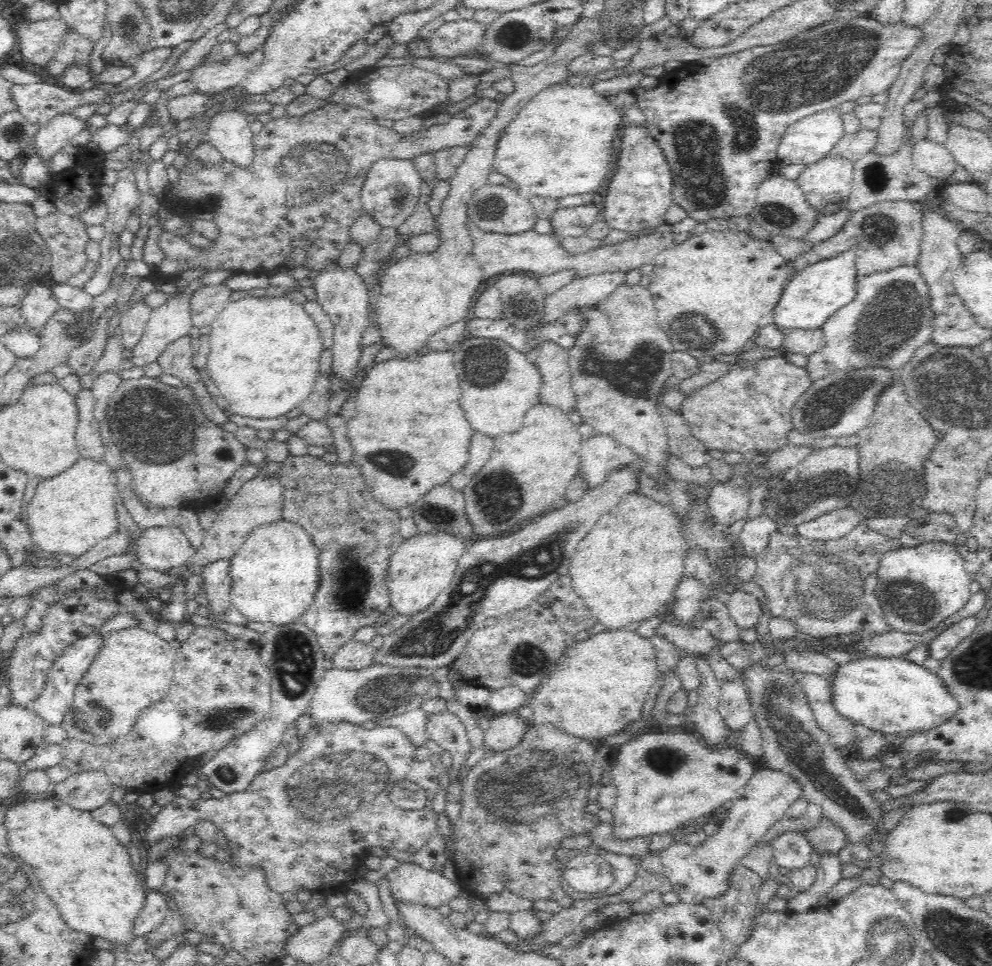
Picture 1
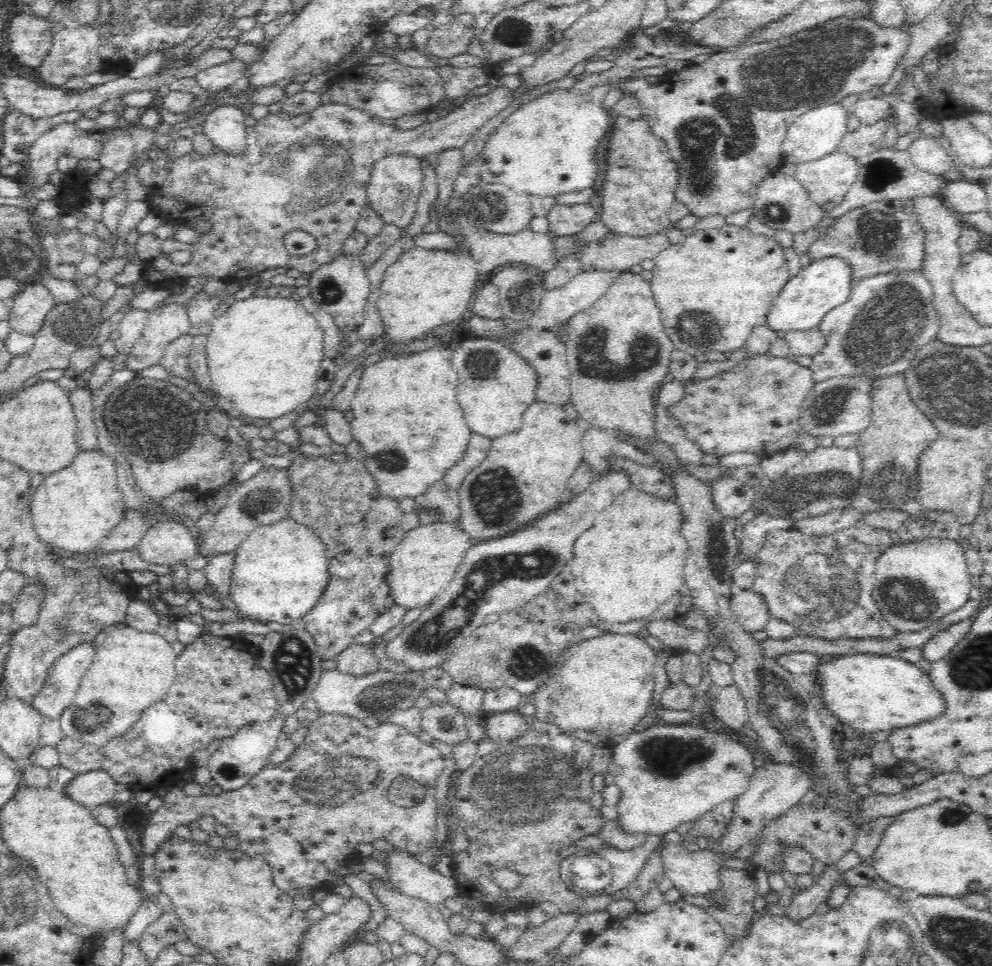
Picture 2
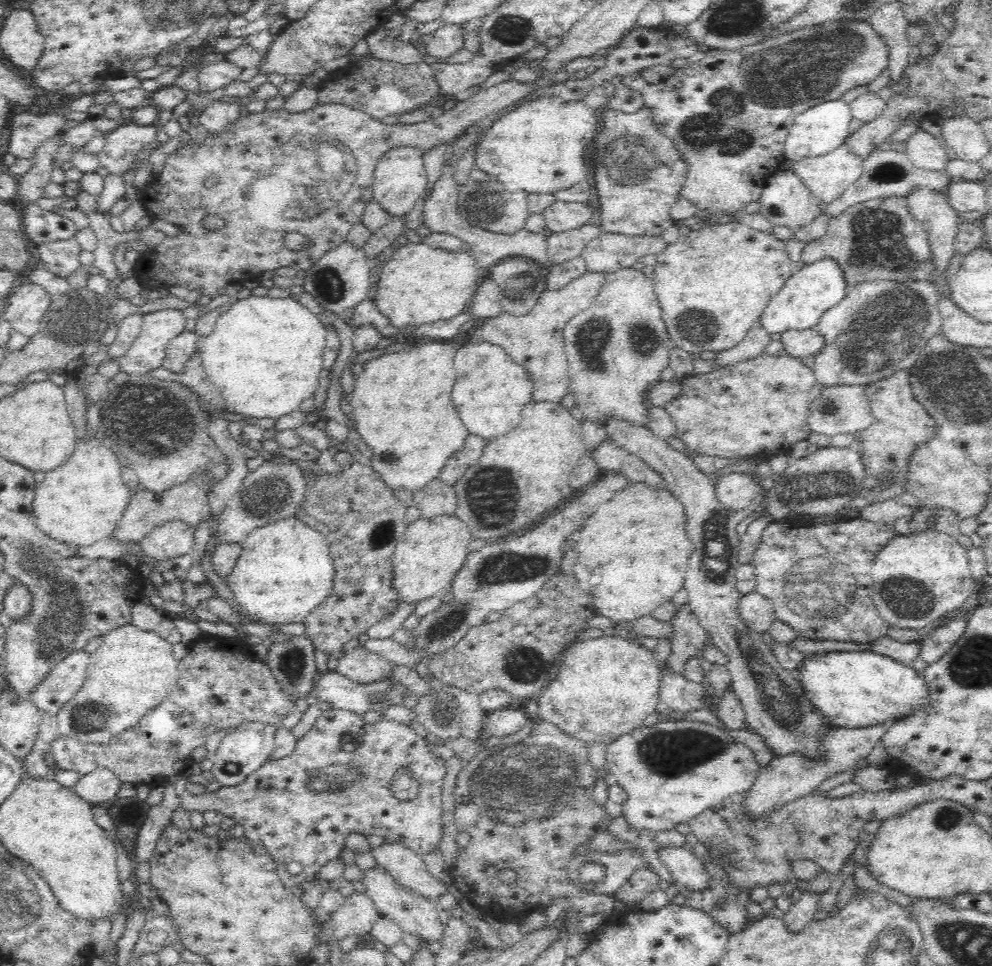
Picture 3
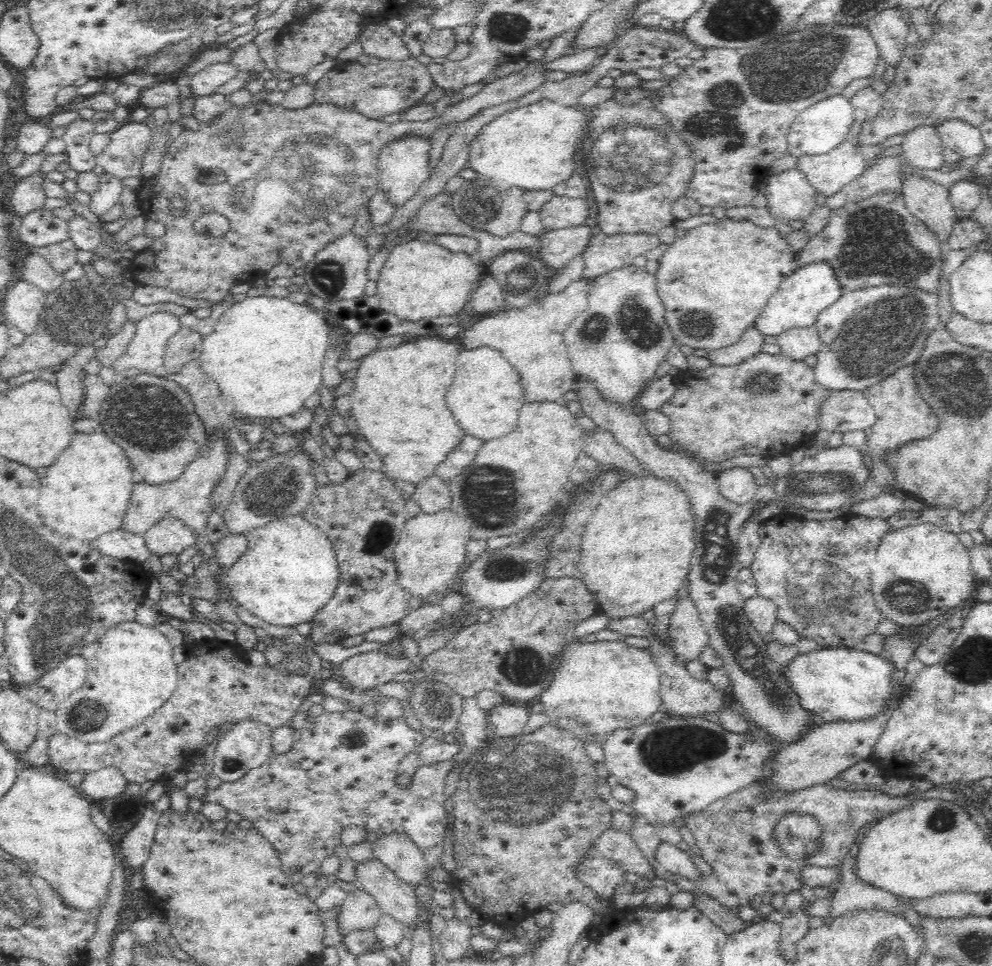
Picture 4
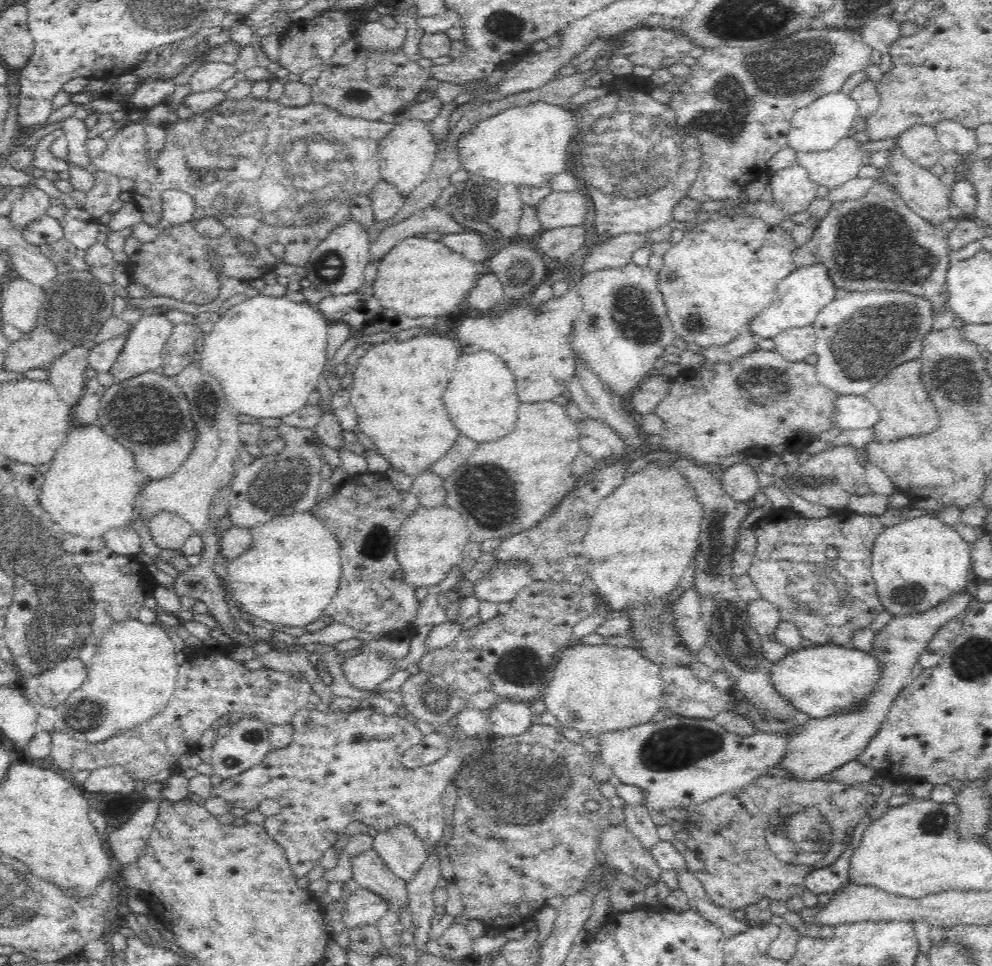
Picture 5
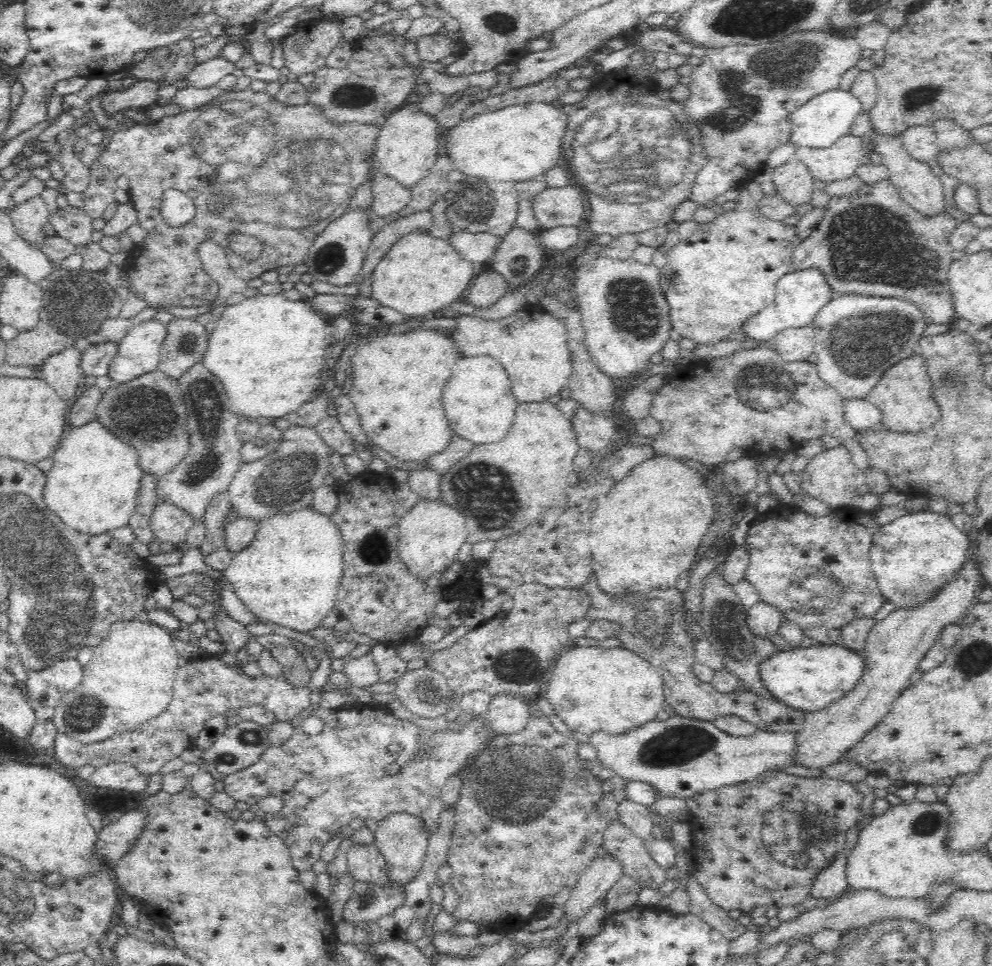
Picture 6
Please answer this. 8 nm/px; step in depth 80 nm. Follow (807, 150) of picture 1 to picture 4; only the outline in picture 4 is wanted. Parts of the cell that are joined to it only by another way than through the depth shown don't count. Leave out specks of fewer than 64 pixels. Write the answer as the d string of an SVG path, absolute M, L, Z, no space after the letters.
M841 95L822 100L798 114L787 137L787 152L797 159L806 154L826 154L851 139L849 130L855 120L851 100Z

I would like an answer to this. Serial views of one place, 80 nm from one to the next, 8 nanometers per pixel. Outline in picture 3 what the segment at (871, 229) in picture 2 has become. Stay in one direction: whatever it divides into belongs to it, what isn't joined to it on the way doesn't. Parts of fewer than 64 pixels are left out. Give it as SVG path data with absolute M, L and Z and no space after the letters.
M892 196L856 204L829 220L827 231L803 248L801 262L812 264L831 258L838 261L846 286L873 280L926 280L933 283L935 266L928 233L912 217L906 197Z

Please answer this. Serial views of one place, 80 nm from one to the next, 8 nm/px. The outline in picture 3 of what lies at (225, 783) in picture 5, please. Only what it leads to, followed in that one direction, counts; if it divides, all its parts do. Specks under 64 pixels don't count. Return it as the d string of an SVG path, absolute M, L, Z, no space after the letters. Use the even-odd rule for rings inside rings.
M327 709L315 721L312 728L297 740L294 752L290 756L280 759L270 758L256 772L252 772L248 778L236 786L222 786L216 791L206 791L199 795L190 794L186 790L187 776L182 771L170 773L168 782L164 785L164 796L160 804L150 807L147 819L137 835L135 851L131 853L132 860L137 866L140 862L149 861L157 846L160 836L171 824L172 816L176 808L183 808L188 814L192 812L206 812L214 810L233 818L238 826L244 827L244 837L249 840L249 846L262 846L274 859L277 875L285 886L301 885L308 882L312 884L317 880L316 876L324 868L326 862L336 860L344 851L346 838L350 834L360 834L364 837L380 836L386 841L398 842L406 848L419 854L432 852L439 848L440 839L443 837L442 827L442 783L446 776L446 761L440 759L430 751L426 738L414 733L409 725L396 720L381 718L373 724L366 724L364 716L348 710ZM344 744L354 744L356 748L348 752L348 764L356 764L360 772L366 774L366 780L356 782L346 788L344 792L324 792L314 794L306 788L306 774L308 770L322 768L326 764L346 764L346 750ZM400 768L407 768L411 779L415 781L418 796L410 795L410 799L398 799L391 792L391 780ZM298 862L302 865L300 874L291 874L286 870L288 864Z

